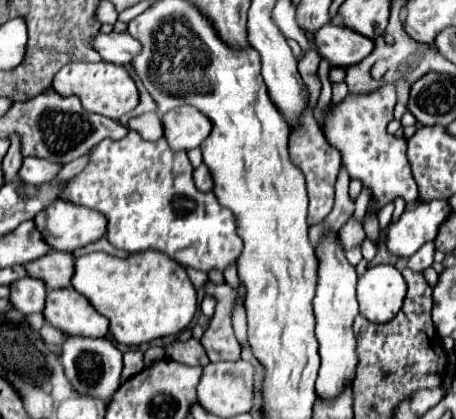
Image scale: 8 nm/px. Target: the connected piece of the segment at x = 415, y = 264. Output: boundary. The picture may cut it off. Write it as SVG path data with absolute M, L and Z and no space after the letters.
M427 242L425 246L421 246L421 250L417 250L417 254L413 254L413 258L409 258L407 268L423 274L433 264L433 254L435 254L435 246L433 242Z

